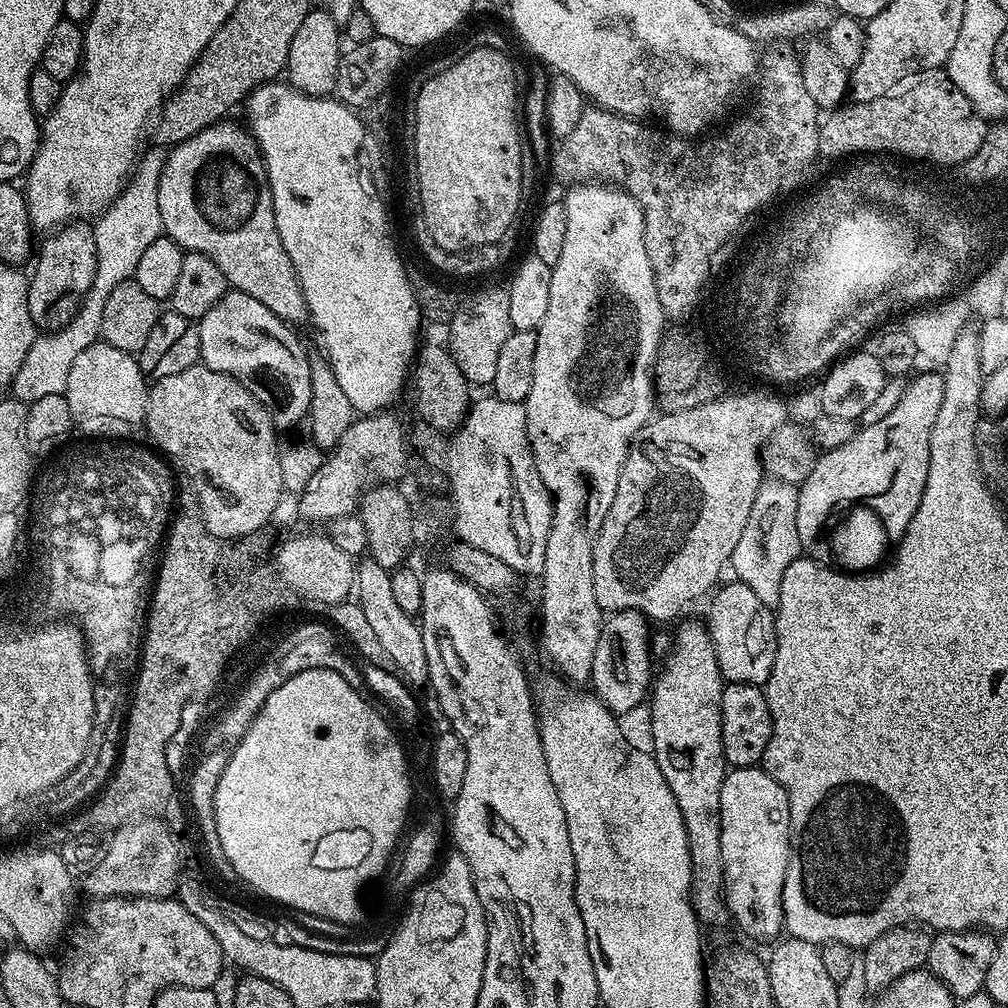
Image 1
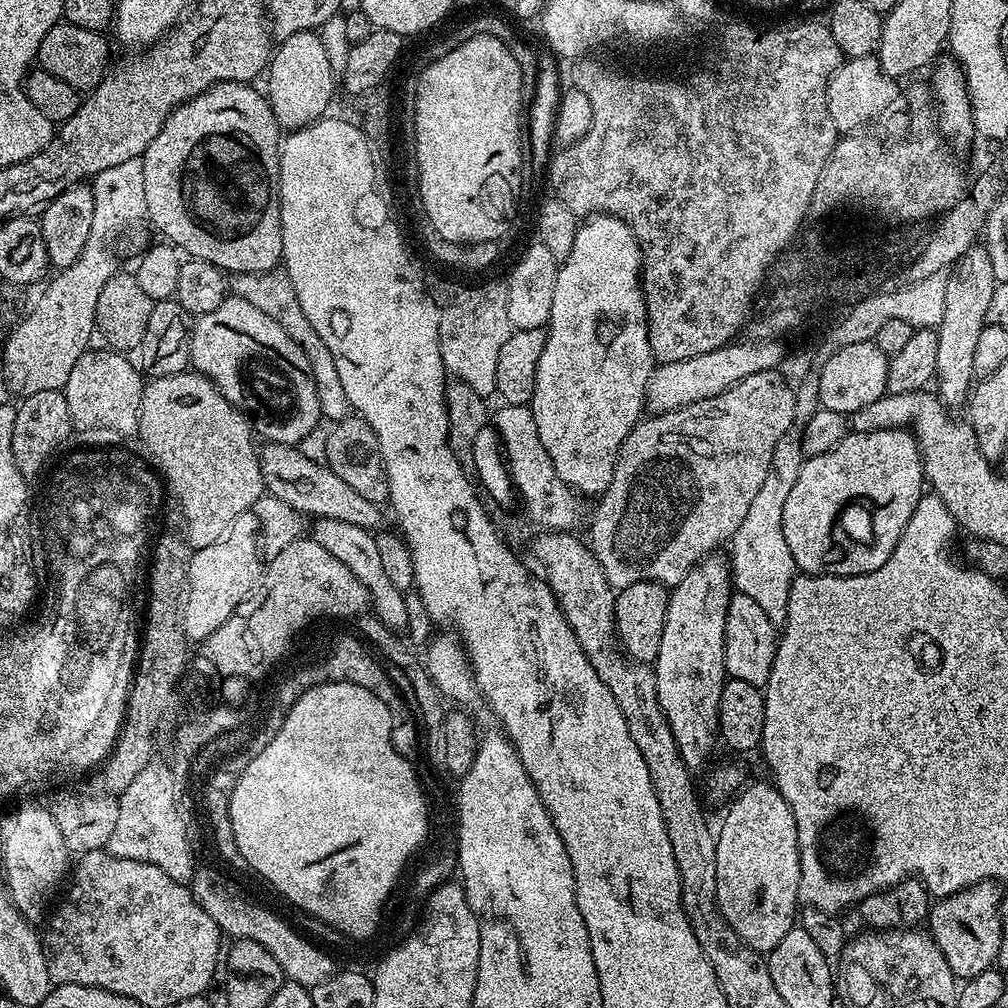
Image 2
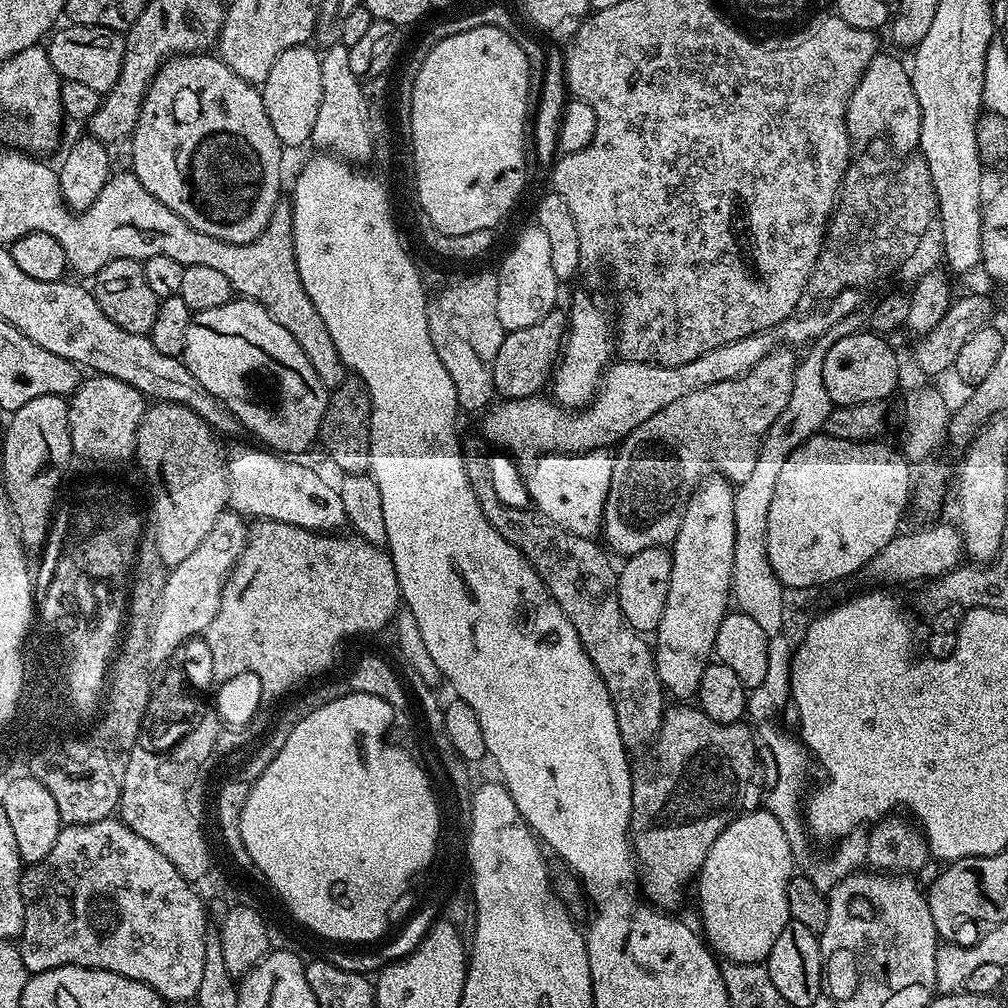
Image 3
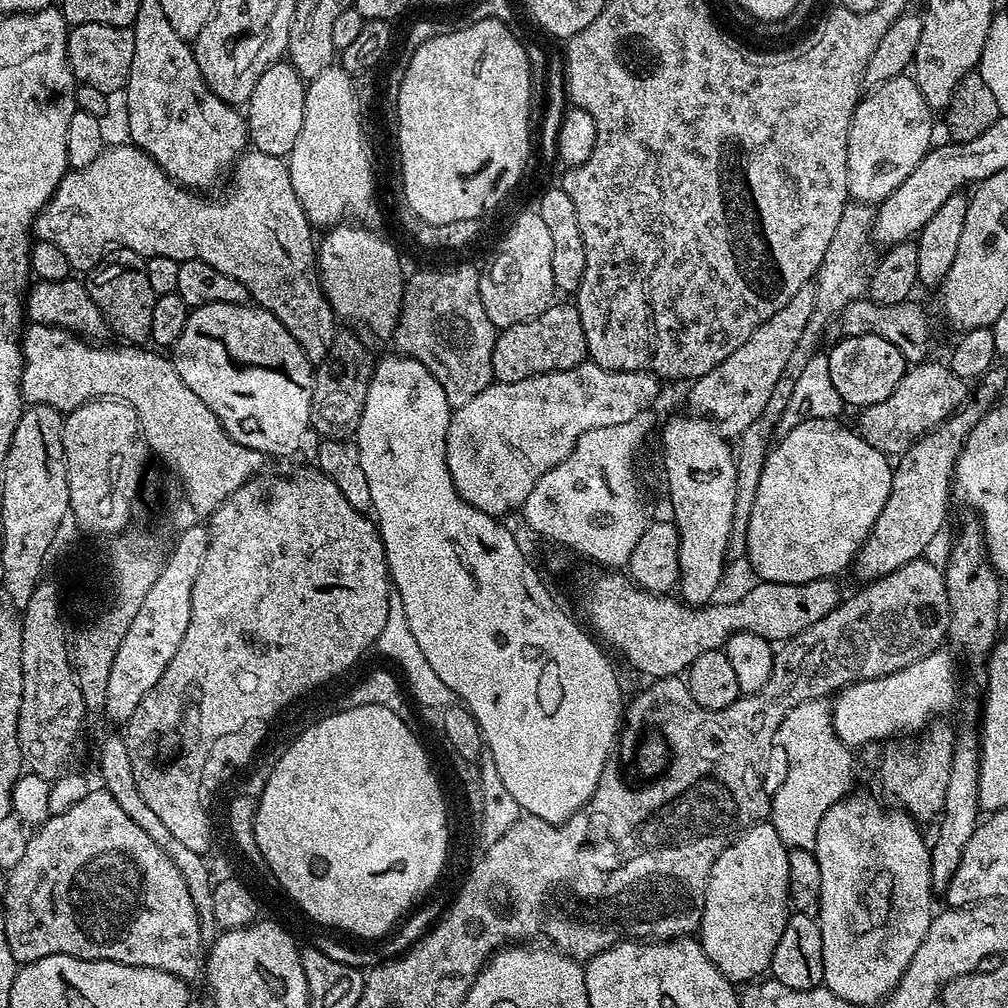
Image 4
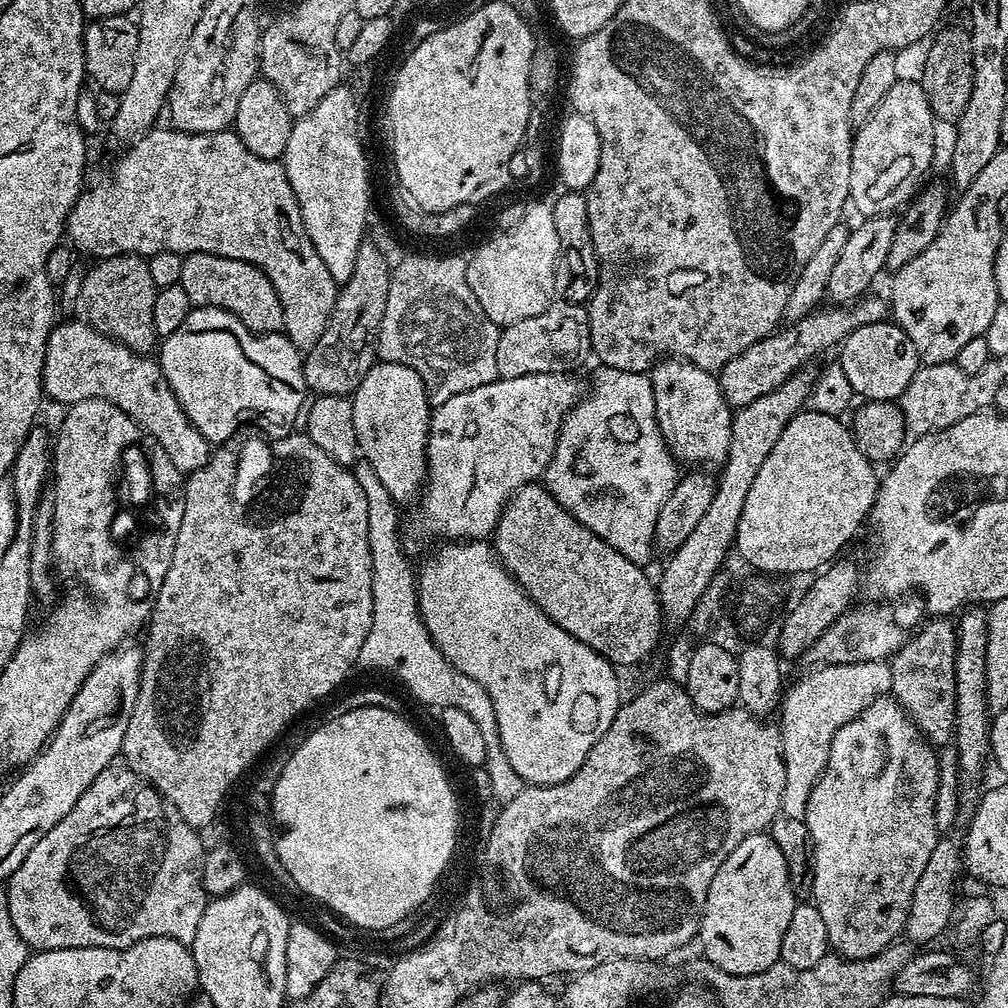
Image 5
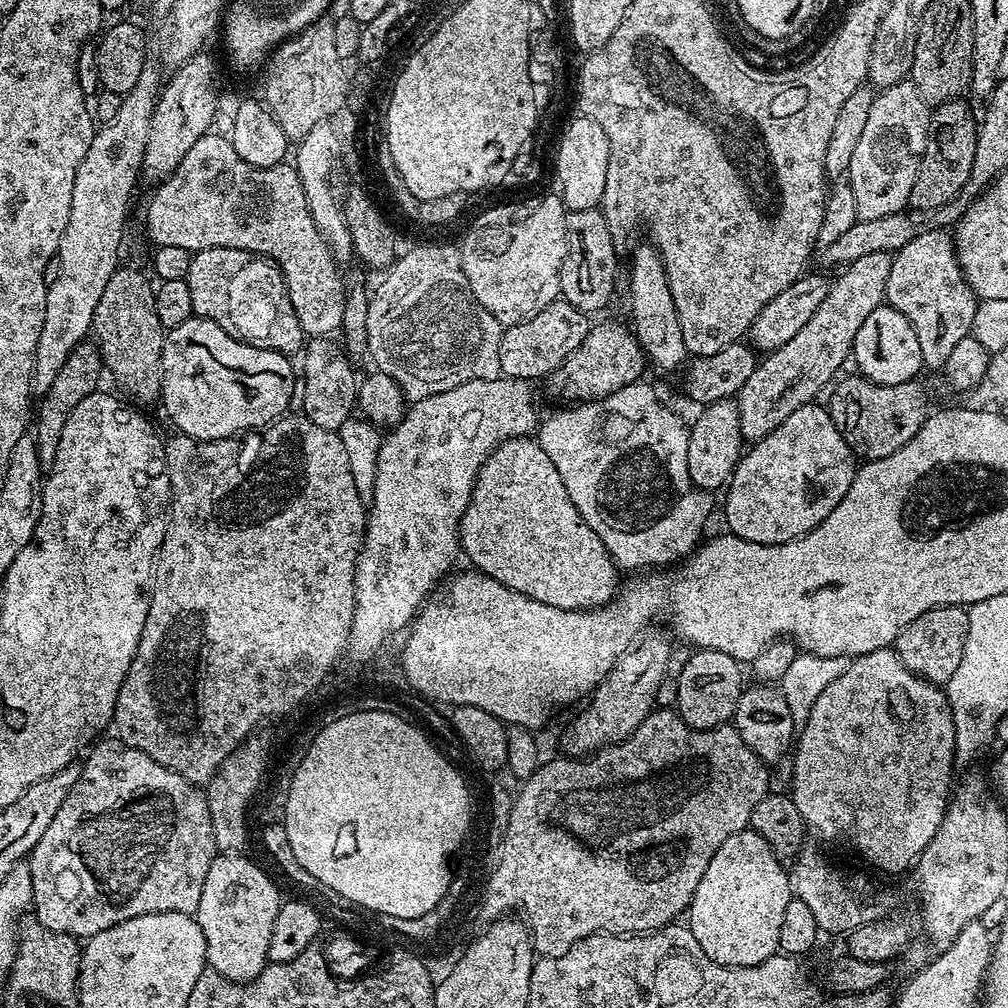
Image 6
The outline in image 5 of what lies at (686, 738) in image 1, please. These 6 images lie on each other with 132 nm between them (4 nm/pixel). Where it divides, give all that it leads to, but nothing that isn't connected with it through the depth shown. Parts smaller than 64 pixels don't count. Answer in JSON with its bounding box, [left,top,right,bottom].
[651,356,733,466]

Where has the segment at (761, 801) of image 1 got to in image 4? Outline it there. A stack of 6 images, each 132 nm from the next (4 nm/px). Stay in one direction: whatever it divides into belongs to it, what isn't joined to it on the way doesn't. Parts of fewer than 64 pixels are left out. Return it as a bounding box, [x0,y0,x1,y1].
[698,822,790,982]

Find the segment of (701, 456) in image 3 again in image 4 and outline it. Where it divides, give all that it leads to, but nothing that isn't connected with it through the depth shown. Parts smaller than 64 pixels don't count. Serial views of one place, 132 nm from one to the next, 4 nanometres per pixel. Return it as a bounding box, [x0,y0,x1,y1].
[688,286,815,438]

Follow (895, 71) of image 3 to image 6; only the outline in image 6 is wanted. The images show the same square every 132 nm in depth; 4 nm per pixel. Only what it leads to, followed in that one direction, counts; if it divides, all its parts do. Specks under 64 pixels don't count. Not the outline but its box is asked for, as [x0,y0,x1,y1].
[846,78,930,219]

